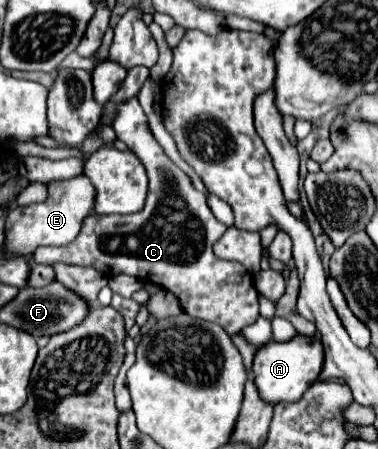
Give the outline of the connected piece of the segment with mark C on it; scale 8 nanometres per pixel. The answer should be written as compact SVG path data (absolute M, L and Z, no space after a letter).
M130 99L116 109L112 127L118 139L124 141L146 167L150 185L144 209L132 215L92 213L82 221L82 229L72 243L36 249L32 259L46 265L62 261L68 265L94 267L106 277L126 273L156 283L174 293L182 311L190 317L218 323L228 335L240 333L258 319L258 293L254 289L254 277L244 265L218 259L212 253L212 245L224 235L226 225L212 215L206 197L192 187L188 175L176 167L158 145L138 99Z

